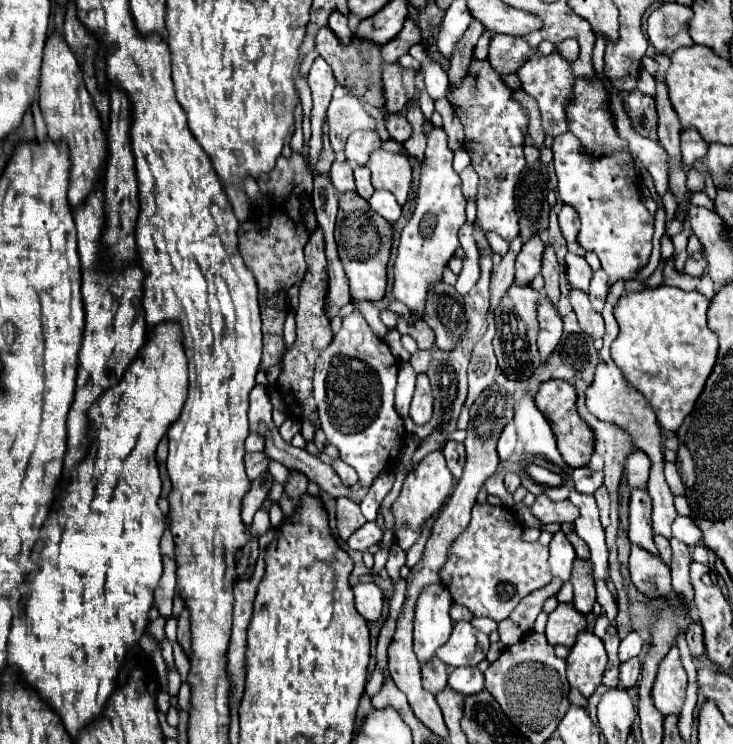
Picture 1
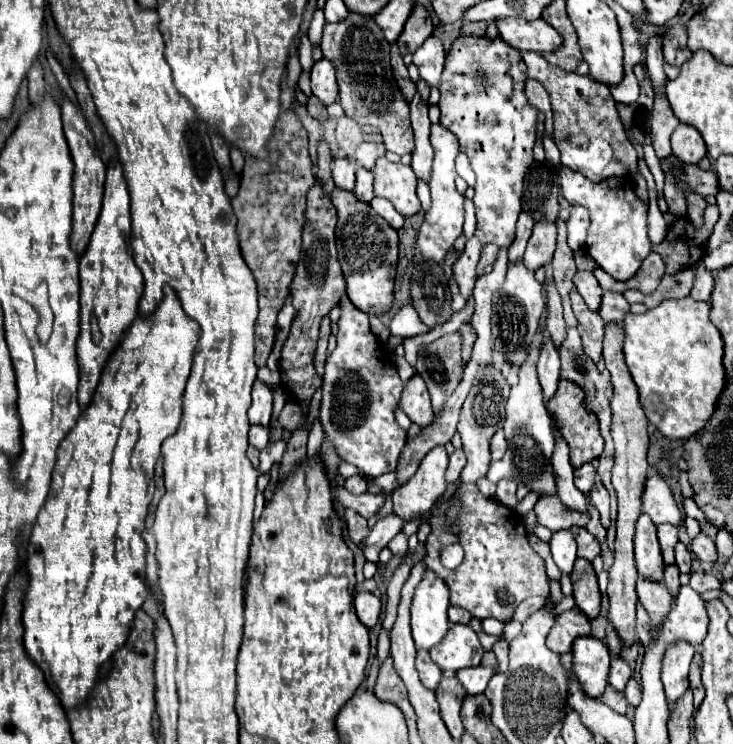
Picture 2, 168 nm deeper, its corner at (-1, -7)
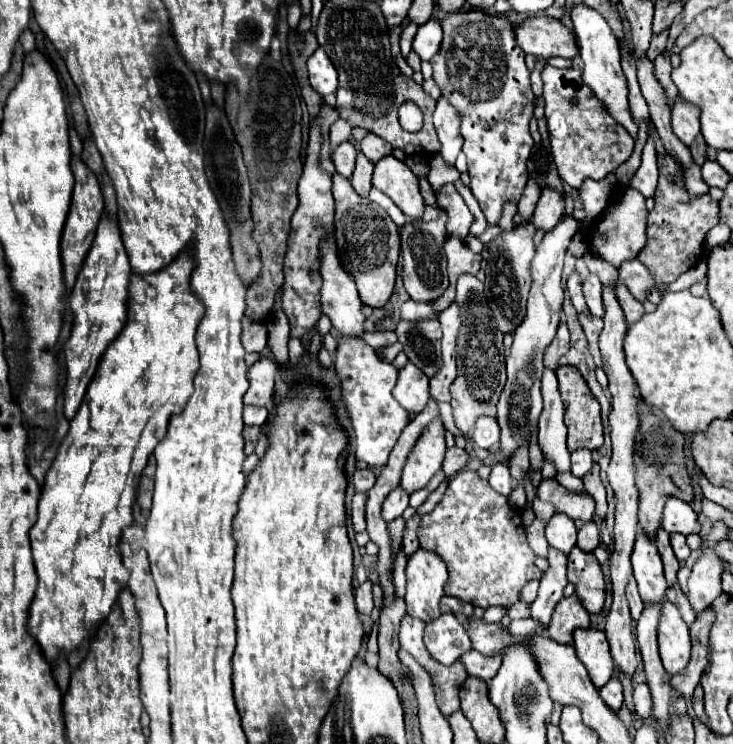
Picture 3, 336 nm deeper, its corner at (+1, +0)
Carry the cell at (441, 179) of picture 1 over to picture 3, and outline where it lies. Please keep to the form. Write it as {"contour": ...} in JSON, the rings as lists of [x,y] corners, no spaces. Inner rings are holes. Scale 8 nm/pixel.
{"contour":[[[444,97],[438,99],[436,111],[434,111],[434,127],[438,131],[438,139],[442,143],[440,155],[444,161],[454,163],[460,149],[462,149],[462,135],[460,135],[460,115],[454,105],[450,105]]]}

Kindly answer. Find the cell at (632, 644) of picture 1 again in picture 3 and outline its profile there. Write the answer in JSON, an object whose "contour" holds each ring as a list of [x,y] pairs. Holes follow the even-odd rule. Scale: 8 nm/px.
{"contour":[[[612,677],[612,679],[600,689],[600,695],[602,695],[604,703],[606,703],[612,711],[616,711],[616,713],[620,711],[622,703],[624,703],[624,697],[622,697],[622,683],[620,683],[620,679]]]}

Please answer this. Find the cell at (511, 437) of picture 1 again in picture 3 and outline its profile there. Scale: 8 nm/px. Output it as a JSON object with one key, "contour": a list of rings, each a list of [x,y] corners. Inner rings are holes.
{"contour":[[[486,415],[478,417],[476,425],[474,425],[474,441],[482,449],[490,449],[492,445],[496,445],[500,441],[498,421],[494,417],[486,417]]]}

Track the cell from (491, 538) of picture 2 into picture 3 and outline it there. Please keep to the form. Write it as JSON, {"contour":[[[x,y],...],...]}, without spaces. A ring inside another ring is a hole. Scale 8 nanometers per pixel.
{"contour":[[[464,469],[450,479],[450,485],[440,503],[422,517],[418,539],[420,547],[438,553],[448,565],[448,581],[444,585],[444,593],[468,601],[474,607],[488,609],[492,605],[500,605],[508,609],[520,599],[520,591],[528,581],[542,577],[542,571],[534,565],[534,551],[528,547],[520,511],[512,509],[504,495],[494,491],[488,481],[480,479],[478,473],[470,469]]]}

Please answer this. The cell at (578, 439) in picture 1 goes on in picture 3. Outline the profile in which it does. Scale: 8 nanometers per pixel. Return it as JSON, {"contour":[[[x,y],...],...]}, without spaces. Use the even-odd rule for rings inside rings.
{"contour":[[[572,365],[558,367],[556,375],[560,381],[560,393],[562,393],[562,401],[564,401],[564,423],[568,427],[568,449],[570,451],[576,451],[580,447],[598,449],[604,443],[600,403],[596,401],[596,397],[592,395],[592,391],[588,389],[584,377],[580,375],[580,371],[576,367],[572,367]]]}

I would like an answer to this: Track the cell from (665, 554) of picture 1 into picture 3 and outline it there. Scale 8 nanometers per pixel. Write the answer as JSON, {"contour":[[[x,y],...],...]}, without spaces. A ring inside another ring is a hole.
{"contour":[[[680,585],[670,587],[670,589],[666,591],[666,599],[668,599],[668,601],[672,601],[672,603],[678,607],[678,611],[680,611],[682,619],[686,621],[686,625],[690,625],[690,623],[696,619],[694,611],[692,611],[692,607],[690,607],[690,603],[688,603],[688,599],[686,599],[686,597],[684,597],[684,593],[680,591]]]}

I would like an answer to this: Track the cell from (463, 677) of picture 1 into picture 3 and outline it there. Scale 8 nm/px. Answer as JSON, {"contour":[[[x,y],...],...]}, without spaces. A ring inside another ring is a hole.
{"contour":[[[470,649],[468,653],[464,653],[460,657],[460,661],[464,663],[468,675],[480,677],[484,681],[490,681],[498,673],[500,663],[502,663],[500,657],[486,657],[486,655],[482,655],[482,653],[474,651],[474,649]]]}

